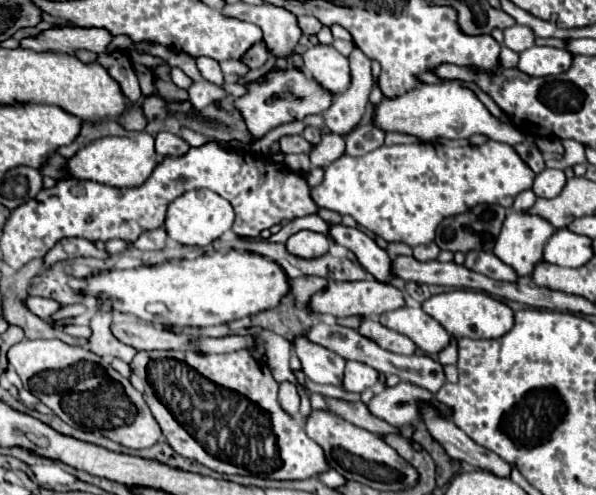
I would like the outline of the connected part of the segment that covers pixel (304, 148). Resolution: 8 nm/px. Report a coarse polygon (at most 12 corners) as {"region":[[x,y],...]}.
{"region":[[283,136],[283,154],[309,152],[311,144],[303,136]]}

